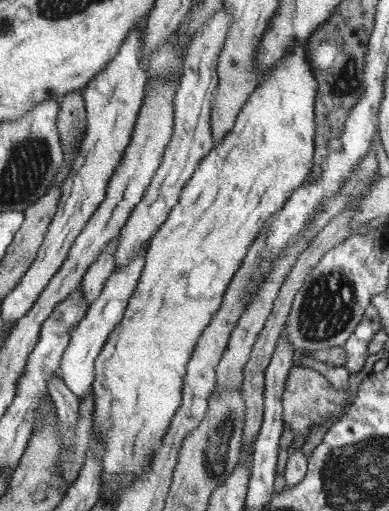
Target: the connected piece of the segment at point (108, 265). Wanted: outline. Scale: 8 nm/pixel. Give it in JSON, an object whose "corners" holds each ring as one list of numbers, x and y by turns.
{"corners":[[119,236,103,248,103,251,99,254,99,259,87,268,87,273,83,276,80,287,83,290,83,298,89,302,89,305,95,302,95,298,103,291,107,279,110,279,110,275,114,272,117,245,119,245]]}

